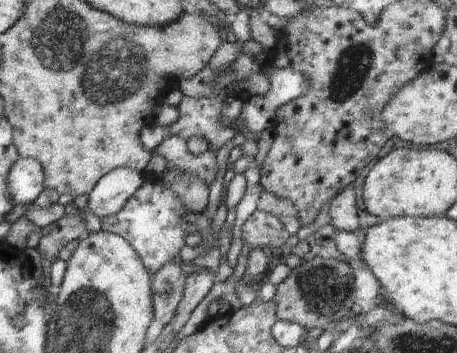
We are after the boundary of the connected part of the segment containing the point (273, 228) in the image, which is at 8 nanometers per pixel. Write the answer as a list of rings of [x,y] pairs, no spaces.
[[[257,209],[242,226],[242,235],[250,247],[281,246],[290,237],[278,217]]]

